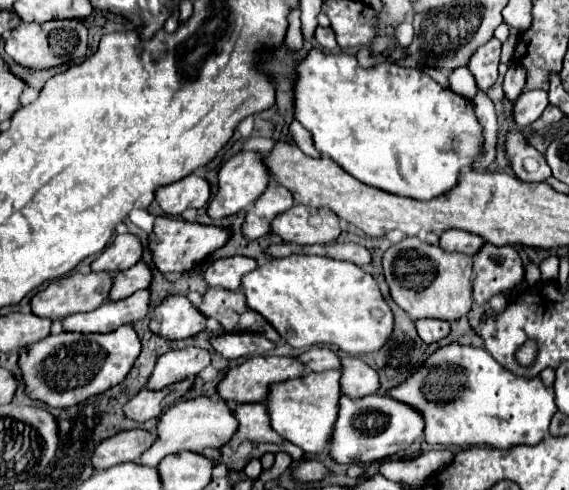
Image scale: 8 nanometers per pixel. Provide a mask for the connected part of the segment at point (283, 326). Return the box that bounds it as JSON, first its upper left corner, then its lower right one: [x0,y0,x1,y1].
[242,254,394,356]

